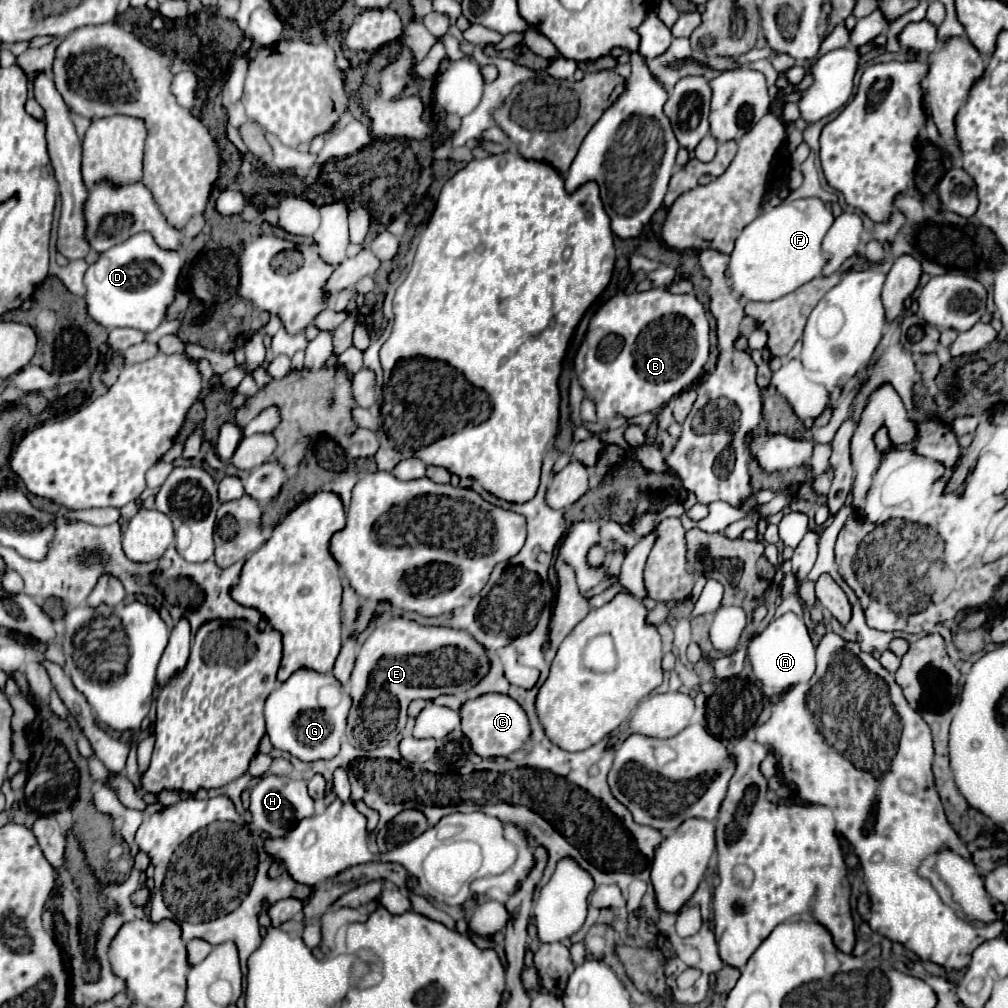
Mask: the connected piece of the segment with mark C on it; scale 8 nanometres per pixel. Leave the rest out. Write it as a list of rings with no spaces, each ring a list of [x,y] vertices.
[[[482,695],[478,699],[466,701],[462,705],[462,731],[472,743],[472,751],[484,759],[490,757],[508,757],[510,753],[524,747],[530,739],[530,723],[524,709],[508,695]]]

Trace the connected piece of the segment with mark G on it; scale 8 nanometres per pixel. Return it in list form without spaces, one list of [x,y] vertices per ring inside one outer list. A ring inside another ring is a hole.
[[[300,669],[286,683],[280,683],[266,699],[266,733],[276,749],[288,751],[300,761],[334,759],[340,751],[340,741],[344,737],[350,707],[352,697],[344,693],[340,681],[332,673],[324,675]],[[324,689],[332,689],[328,691],[330,699],[326,699]]]

